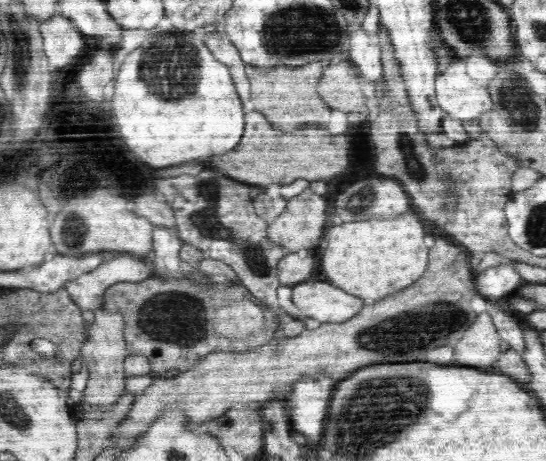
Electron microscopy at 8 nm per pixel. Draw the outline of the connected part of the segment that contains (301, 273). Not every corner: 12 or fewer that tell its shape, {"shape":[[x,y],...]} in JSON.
{"shape":[[310,250],[287,253],[279,262],[282,285],[310,277],[314,257]]}

